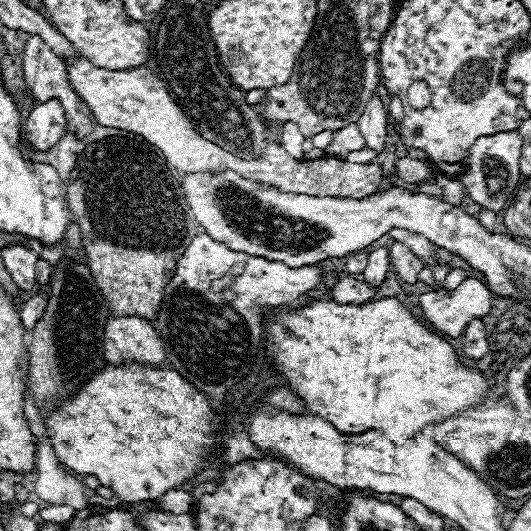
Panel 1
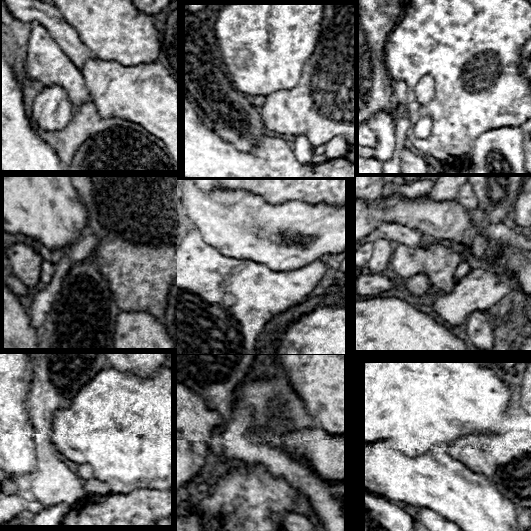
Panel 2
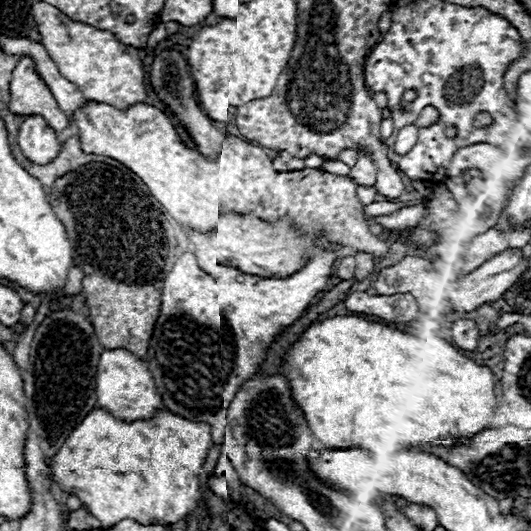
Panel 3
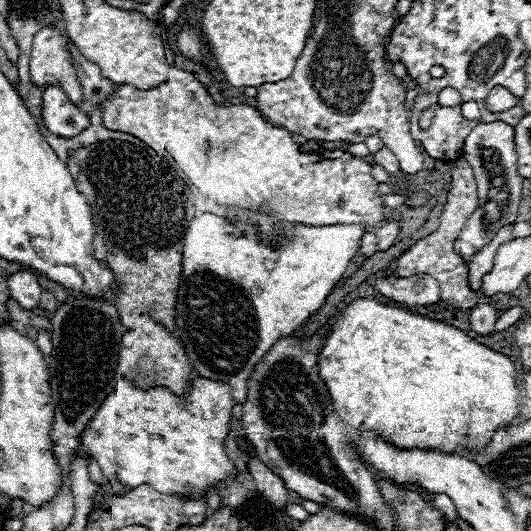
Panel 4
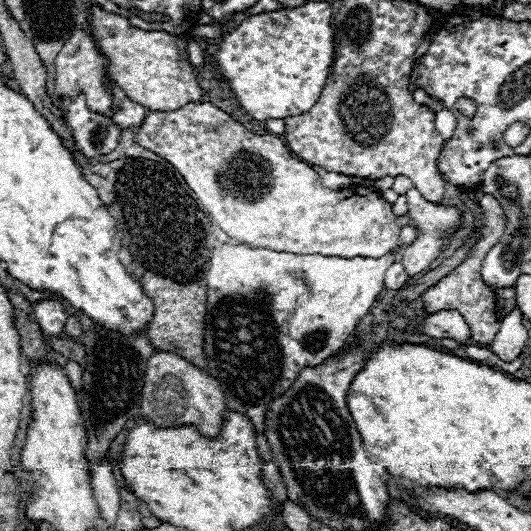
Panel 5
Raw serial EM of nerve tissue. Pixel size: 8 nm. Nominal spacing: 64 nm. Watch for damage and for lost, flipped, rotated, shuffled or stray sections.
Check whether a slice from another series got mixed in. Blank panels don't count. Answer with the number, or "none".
none

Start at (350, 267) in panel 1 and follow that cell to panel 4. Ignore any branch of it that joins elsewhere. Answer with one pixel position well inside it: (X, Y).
(369, 245)

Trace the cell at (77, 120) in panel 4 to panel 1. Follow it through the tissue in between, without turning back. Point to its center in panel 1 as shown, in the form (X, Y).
(48, 122)

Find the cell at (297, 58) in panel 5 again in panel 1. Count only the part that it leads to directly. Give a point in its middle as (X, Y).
(259, 35)

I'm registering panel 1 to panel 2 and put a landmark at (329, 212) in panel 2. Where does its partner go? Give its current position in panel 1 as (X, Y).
(339, 210)

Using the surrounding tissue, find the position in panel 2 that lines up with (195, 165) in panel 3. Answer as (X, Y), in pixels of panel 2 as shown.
(221, 139)

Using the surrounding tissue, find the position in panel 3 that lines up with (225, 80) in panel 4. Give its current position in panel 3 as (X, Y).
(206, 118)

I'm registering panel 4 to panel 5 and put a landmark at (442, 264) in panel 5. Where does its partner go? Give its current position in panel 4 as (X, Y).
(420, 231)

